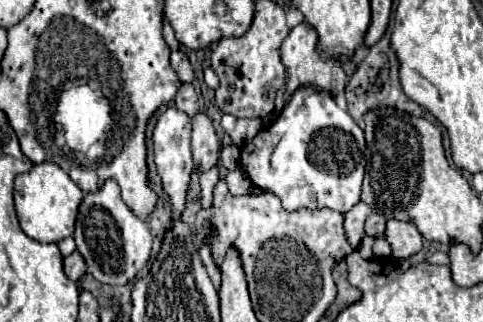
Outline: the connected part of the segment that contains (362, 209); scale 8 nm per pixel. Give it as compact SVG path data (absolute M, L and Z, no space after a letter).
M365 202L355 204L349 212L345 212L345 236L349 240L349 244L357 250L361 240L365 238L365 230L363 224L367 220L367 216L371 214L371 208Z

